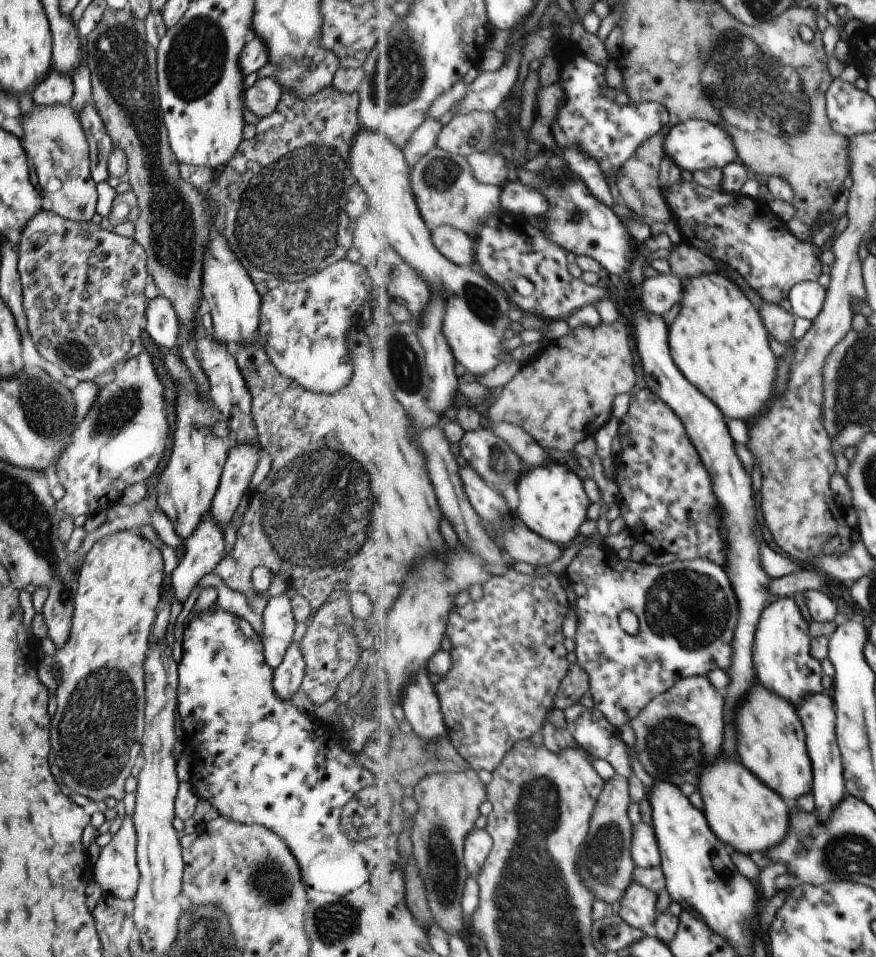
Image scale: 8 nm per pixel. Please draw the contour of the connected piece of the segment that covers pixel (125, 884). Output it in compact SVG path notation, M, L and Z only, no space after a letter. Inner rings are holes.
M125 814L119 830L101 848L92 864L93 880L103 894L119 899L134 898L138 884L136 844L132 819Z

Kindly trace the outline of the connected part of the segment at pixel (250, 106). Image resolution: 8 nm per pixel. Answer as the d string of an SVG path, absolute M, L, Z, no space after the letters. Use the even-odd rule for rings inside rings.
M273 76L257 79L253 86L244 90L244 108L252 112L257 119L264 118L275 111L282 92Z

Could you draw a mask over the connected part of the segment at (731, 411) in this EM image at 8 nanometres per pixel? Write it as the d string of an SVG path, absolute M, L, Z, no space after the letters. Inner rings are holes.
M701 274L689 278L684 284L681 312L670 326L669 346L677 368L689 378L727 419L739 419L752 423L763 407L772 402L775 378L777 378L777 356L771 350L771 335L764 324L764 318L753 302L745 296L739 284L725 278L722 274Z

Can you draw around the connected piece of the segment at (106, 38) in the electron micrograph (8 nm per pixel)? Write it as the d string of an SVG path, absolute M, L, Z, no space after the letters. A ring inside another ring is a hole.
M107 6L101 20L95 24L85 41L86 66L89 72L91 104L101 121L113 146L121 148L125 154L127 171L124 181L136 197L138 208L135 232L132 240L145 252L145 270L151 275L158 293L165 296L175 312L176 319L190 339L188 346L195 355L193 328L202 312L201 278L203 278L203 254L209 240L209 224L203 193L197 192L181 180L178 163L170 152L165 126L162 124L161 110L158 108L156 90L156 52L145 41L144 25L137 20L127 7L113 10Z

